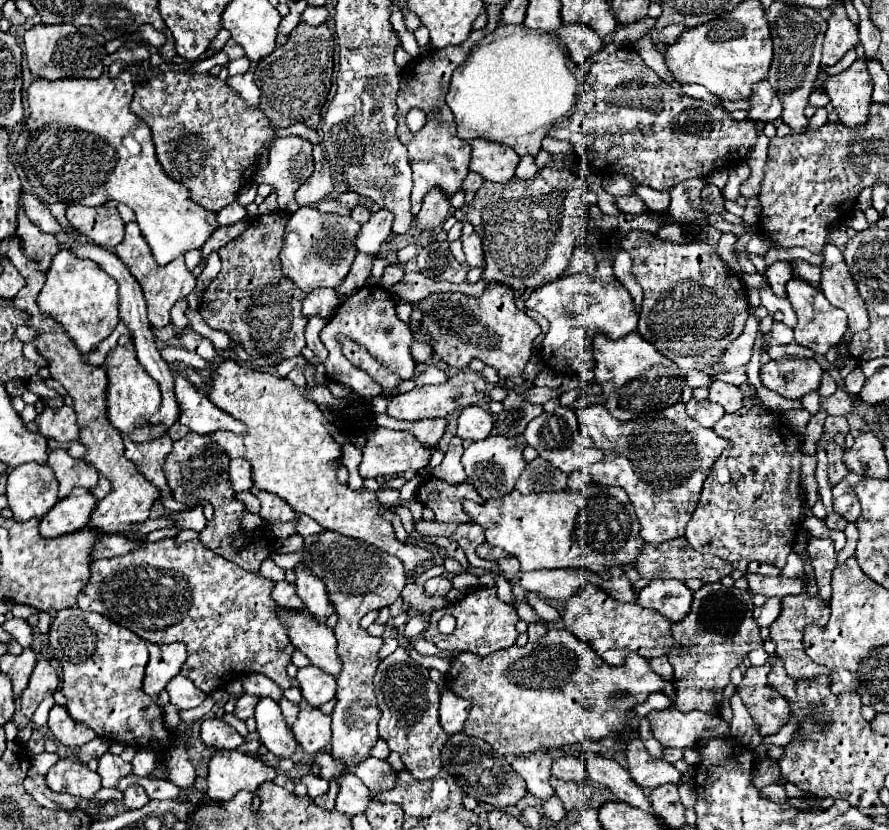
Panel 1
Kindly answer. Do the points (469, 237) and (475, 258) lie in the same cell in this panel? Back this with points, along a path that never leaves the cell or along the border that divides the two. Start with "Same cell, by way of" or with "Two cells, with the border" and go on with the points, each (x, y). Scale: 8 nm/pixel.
Same cell, by way of (470, 248)

